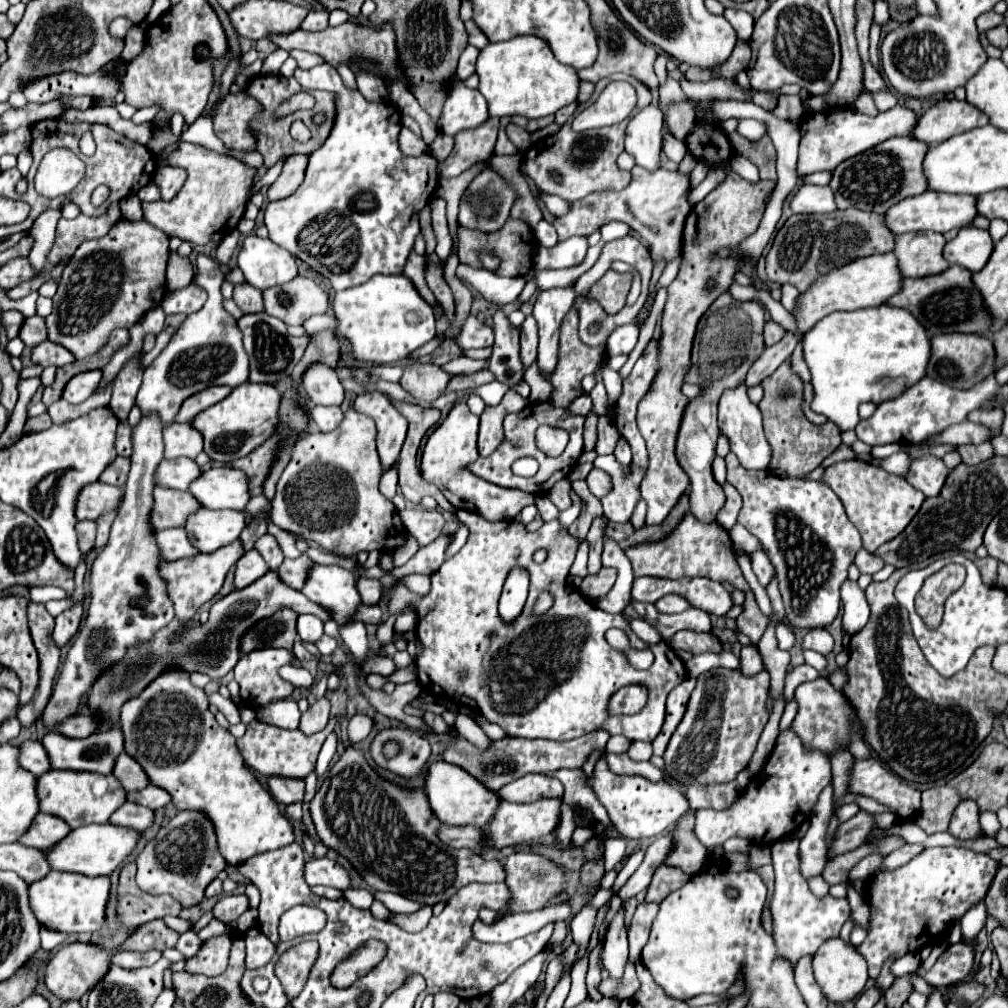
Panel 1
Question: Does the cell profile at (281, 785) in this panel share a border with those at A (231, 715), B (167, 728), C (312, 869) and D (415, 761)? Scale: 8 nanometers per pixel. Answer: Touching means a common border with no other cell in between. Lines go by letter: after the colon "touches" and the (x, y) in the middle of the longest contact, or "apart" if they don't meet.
A: apart
B: touches (273, 798)
C: apart
D: apart

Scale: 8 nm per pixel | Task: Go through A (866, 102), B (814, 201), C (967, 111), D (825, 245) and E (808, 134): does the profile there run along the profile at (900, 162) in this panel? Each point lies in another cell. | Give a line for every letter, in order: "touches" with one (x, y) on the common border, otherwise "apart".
A: apart
B: touches (833, 195)
C: touches (922, 140)
D: touches (861, 209)
E: touches (871, 148)

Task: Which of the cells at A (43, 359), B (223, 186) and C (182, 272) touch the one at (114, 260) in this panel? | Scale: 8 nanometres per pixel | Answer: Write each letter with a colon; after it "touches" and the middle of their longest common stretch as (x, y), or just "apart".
A: touches (63, 347)
B: touches (157, 227)
C: touches (166, 272)

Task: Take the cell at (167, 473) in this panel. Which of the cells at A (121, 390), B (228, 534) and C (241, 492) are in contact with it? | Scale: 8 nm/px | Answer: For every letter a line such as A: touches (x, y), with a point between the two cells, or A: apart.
A: apart
B: apart
C: touches (193, 480)

